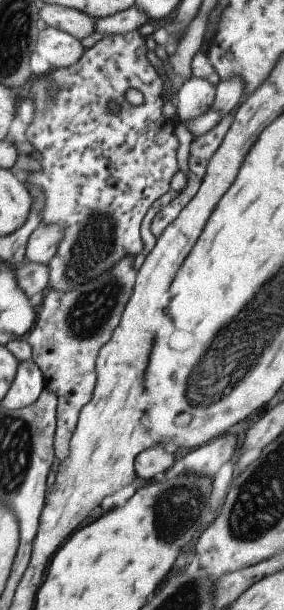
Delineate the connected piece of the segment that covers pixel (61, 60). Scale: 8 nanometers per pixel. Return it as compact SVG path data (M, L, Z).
M46 26L37 33L36 53L48 61L50 69L67 68L81 58L85 50L79 40L60 28Z

